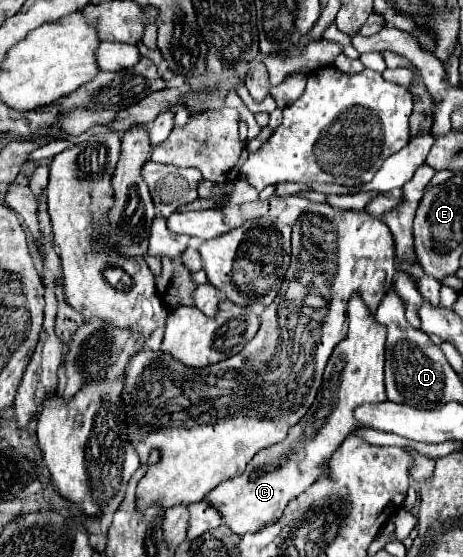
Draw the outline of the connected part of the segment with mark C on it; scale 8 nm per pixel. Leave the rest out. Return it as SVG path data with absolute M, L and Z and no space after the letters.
M355 295L349 303L349 335L343 339L323 375L321 389L315 397L315 405L305 413L305 417L293 425L287 437L273 447L259 451L247 465L245 473L223 481L205 499L221 513L223 521L237 535L257 533L269 523L277 523L293 497L299 497L309 485L325 475L327 463L337 447L355 433L361 425L355 421L353 411L365 403L383 403L387 399L383 385L383 363L385 363L385 335L387 329L379 325L367 305Z

